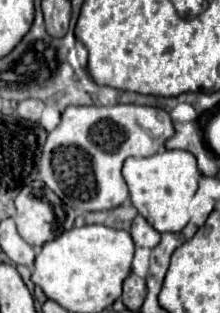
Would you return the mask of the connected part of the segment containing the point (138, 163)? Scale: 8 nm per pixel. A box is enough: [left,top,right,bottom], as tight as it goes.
[122,150,198,232]

